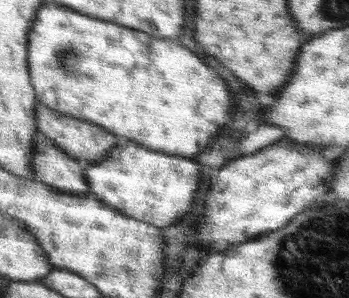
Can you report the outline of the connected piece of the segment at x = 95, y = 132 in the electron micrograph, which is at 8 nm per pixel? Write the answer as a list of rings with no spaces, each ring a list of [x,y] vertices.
[[[39,102],[35,104],[35,111],[38,132],[54,140],[63,152],[83,164],[103,160],[118,144],[116,135],[99,127],[97,124],[60,114]]]

